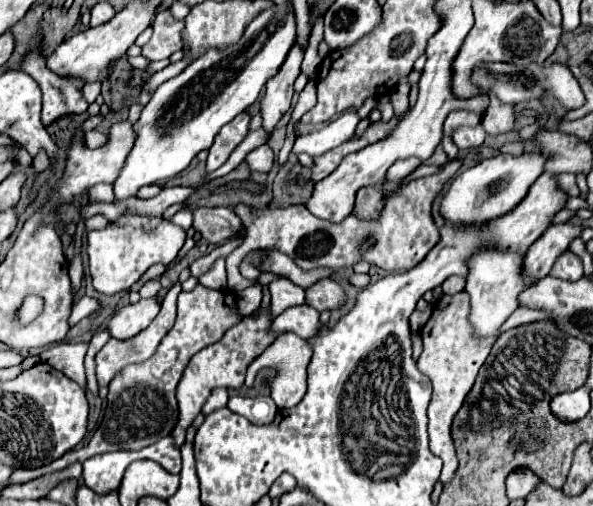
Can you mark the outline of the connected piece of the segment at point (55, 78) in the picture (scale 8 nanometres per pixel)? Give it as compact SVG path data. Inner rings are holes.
M32 52L22 64L24 72L36 80L42 90L42 124L48 128L62 116L82 114L88 102L82 96L82 78L62 78L46 68L44 56Z

